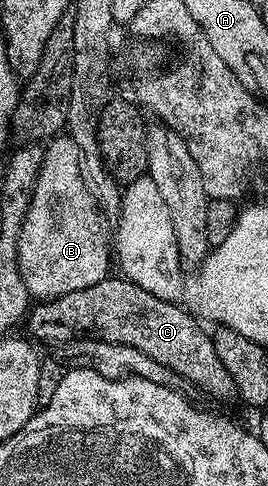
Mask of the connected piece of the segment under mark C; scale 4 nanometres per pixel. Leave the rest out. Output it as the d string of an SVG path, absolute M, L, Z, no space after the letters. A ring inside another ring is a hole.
M109 275L94 283L94 287L82 287L82 291L70 291L70 295L33 304L26 324L37 342L71 343L79 337L93 337L106 343L134 347L134 351L142 351L142 355L154 359L154 363L162 363L162 367L169 369L179 380L181 377L197 385L202 392L220 401L233 400L236 397L234 379L230 379L226 367L222 367L209 330L204 330L205 326L193 317L180 303L158 299L158 295L150 295L150 291L123 276Z

